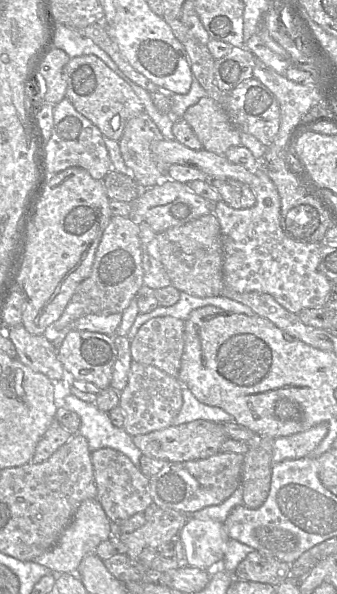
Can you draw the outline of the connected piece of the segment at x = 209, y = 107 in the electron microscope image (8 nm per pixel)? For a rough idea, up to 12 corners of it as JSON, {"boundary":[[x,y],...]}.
{"boundary":[[216,95],[182,117],[203,149],[218,155],[241,145]]}

